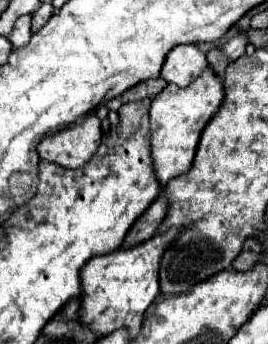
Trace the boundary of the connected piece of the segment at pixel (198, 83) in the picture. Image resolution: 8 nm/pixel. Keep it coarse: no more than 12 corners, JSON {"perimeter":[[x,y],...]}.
{"perimeter":[[206,67],[188,87],[152,99],[152,159],[160,185],[184,175],[224,101]]}

